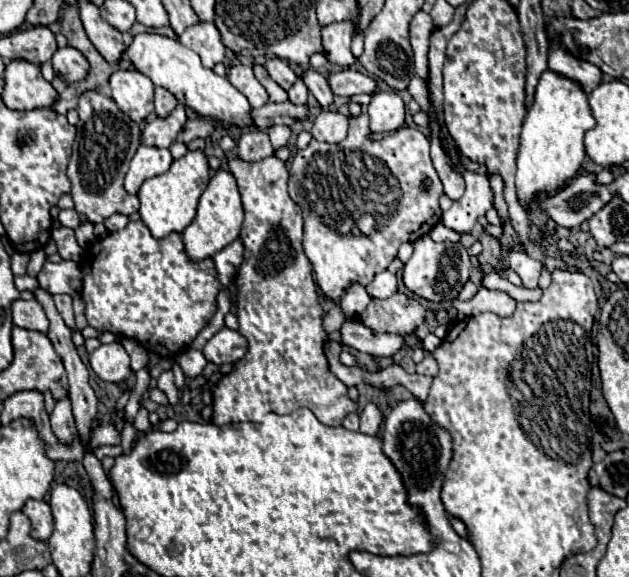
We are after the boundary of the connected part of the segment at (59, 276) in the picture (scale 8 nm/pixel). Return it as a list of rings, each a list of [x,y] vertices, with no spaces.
[[[60,261],[60,263],[44,263],[38,273],[38,283],[50,295],[68,293],[76,295],[82,289],[82,271],[76,261]]]

